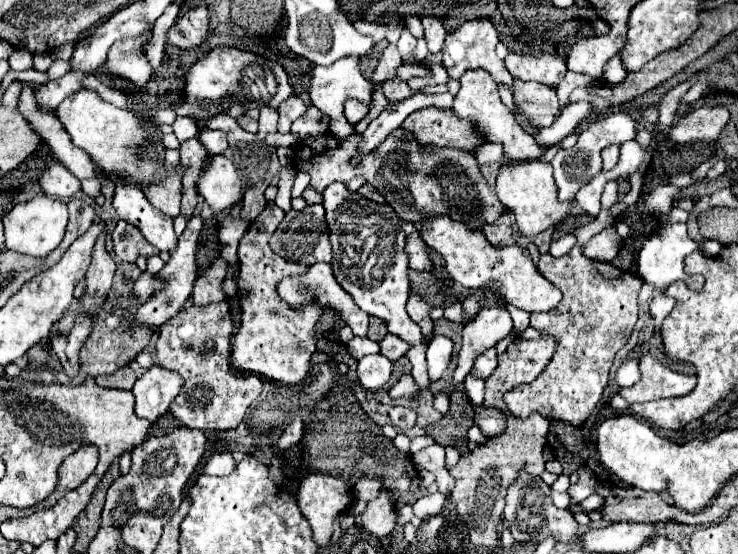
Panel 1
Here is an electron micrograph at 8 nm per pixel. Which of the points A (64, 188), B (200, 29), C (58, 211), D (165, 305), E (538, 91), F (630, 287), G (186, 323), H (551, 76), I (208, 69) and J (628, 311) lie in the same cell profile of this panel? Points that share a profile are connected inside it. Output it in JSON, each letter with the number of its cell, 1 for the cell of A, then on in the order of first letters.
{"A":1,"B":2,"C":3,"D":4,"E":5,"F":6,"G":7,"H":8,"I":9,"J":6}

